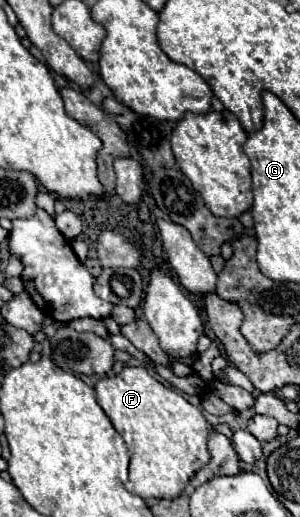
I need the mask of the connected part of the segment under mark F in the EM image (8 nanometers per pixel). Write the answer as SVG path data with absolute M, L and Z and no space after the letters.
M126 366L120 374L102 378L96 384L96 400L126 444L128 458L122 462L129 462L128 492L144 500L172 500L182 494L182 488L196 470L210 462L206 446L210 426L202 412L186 402L180 392L160 384L144 366Z

